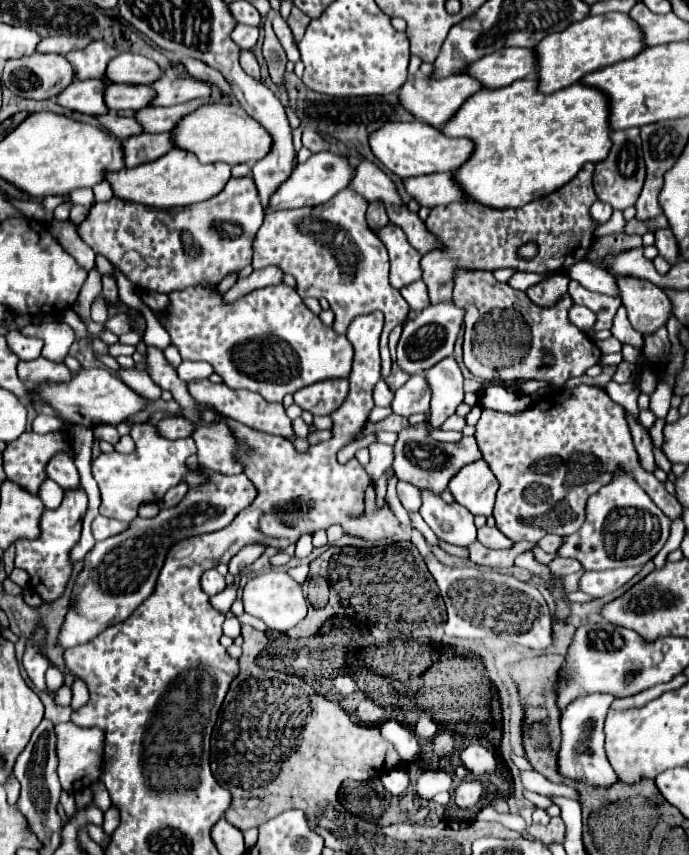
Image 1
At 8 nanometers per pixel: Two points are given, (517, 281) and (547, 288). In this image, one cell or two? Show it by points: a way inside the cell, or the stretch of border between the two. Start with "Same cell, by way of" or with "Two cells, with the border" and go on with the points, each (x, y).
Two cells, with the border (526, 292), (528, 287), (532, 287), (532, 285), (536, 285), (542, 279), (552, 275)

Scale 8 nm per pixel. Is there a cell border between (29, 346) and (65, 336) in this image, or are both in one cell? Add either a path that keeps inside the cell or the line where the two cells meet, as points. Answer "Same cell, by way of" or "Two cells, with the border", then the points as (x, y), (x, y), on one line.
Two cells, with the border (21, 331), (24, 335), (37, 337), (38, 339), (41, 339), (44, 342), (41, 357)

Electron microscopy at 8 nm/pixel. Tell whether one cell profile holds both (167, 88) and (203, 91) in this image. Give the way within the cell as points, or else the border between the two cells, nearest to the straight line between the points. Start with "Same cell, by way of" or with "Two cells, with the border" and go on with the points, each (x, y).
Same cell, by way of (184, 85)

